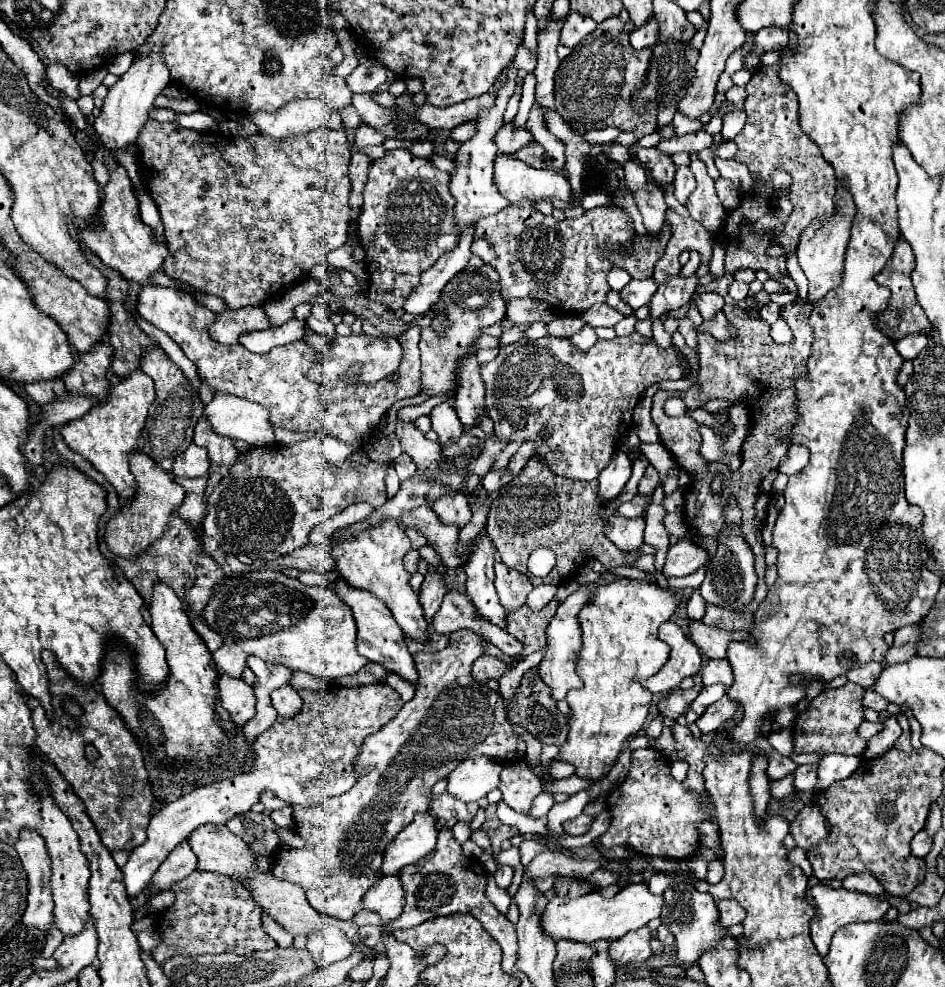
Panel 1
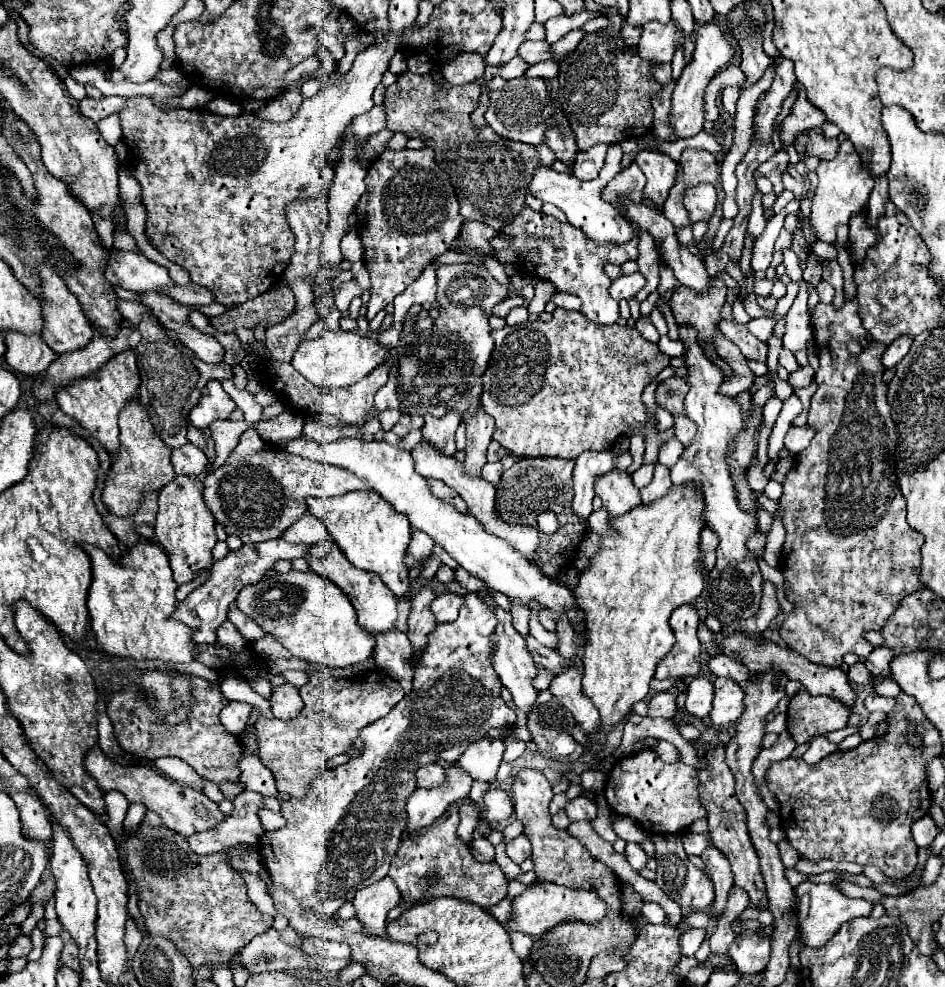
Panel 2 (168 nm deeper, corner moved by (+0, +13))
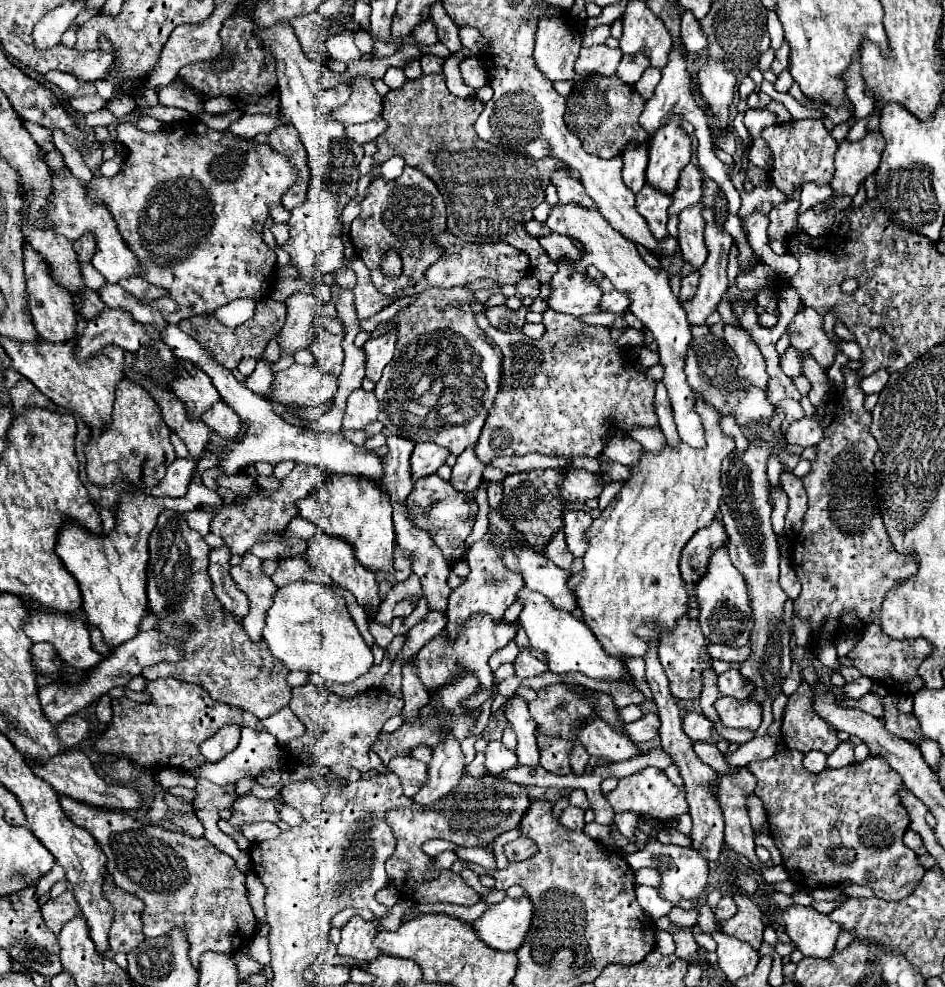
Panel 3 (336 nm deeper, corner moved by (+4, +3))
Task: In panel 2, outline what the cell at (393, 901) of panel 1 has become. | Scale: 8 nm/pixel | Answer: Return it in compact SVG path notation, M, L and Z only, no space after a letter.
M385 878L369 888L361 888L353 898L355 918L363 924L363 932L375 938L385 936L385 916L401 900L401 894L393 880Z

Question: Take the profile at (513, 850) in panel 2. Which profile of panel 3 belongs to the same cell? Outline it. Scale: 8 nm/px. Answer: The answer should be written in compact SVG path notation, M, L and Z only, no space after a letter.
M517 838L509 844L505 844L505 856L509 858L509 862L521 862L533 856L535 852L535 844L529 838Z

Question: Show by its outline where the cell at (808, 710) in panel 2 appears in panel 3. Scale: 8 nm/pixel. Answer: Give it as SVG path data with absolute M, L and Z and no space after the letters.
M805 682L789 696L781 722L781 736L789 750L799 750L803 754L811 750L831 754L839 746L837 730L811 708L811 690Z

